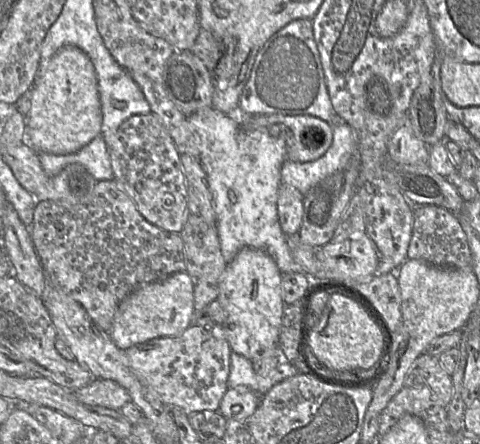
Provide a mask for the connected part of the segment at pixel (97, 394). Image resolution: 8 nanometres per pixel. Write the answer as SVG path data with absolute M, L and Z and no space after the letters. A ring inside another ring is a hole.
M95 378L88 385L73 391L83 404L120 410L131 401L128 391L113 380Z

